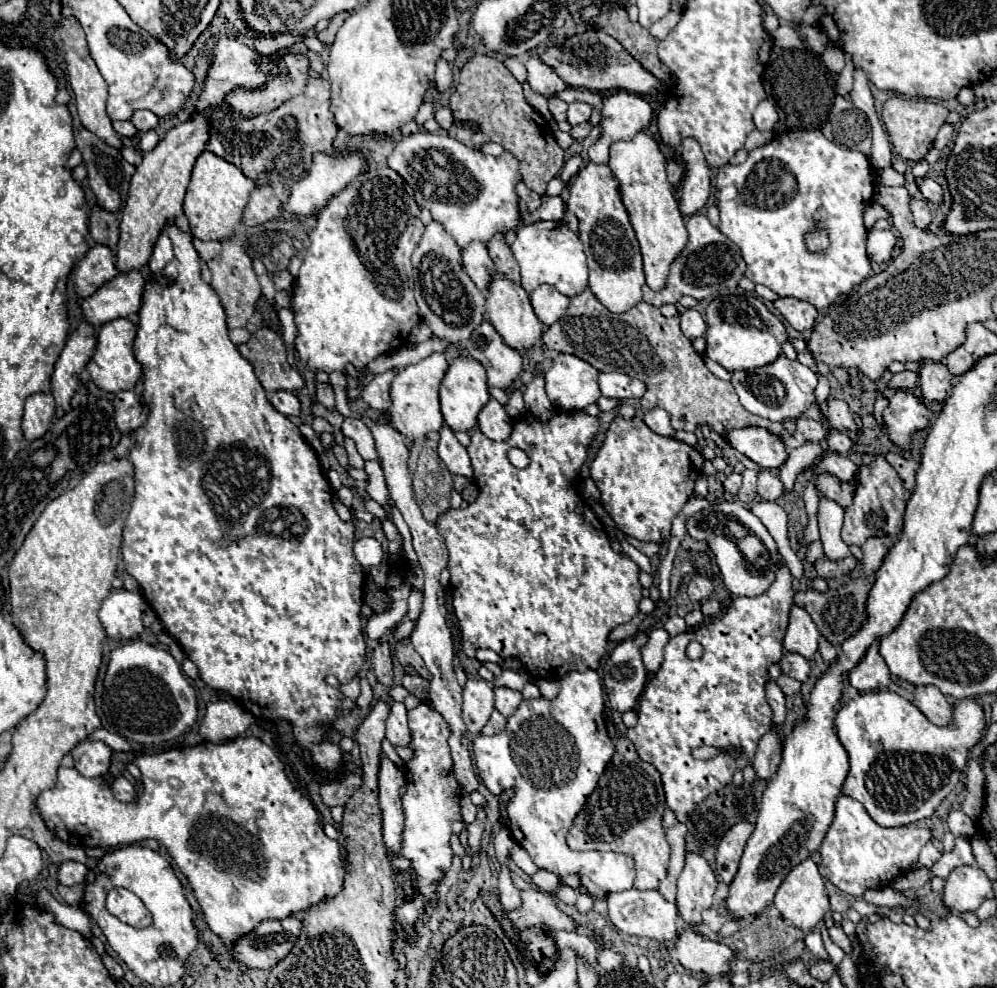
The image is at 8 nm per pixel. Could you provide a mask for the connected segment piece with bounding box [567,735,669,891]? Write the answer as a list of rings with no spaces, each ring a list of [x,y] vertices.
[[[627,735],[617,739],[617,751],[605,767],[595,791],[587,799],[581,817],[577,815],[573,829],[569,831],[569,847],[577,851],[617,851],[635,859],[635,889],[657,889],[659,881],[667,875],[669,843],[665,841],[665,829],[661,827],[661,815],[667,807],[661,773],[637,755],[635,745]]]

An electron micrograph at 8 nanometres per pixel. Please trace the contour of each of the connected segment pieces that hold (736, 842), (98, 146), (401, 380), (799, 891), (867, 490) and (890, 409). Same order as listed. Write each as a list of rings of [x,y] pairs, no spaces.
[[[743,821],[743,823],[733,825],[721,837],[721,841],[717,845],[717,855],[715,855],[715,867],[717,867],[717,873],[723,879],[723,883],[729,885],[731,879],[735,877],[743,847],[745,847],[745,843],[747,843],[751,833],[753,833],[753,825]]]
[[[75,125],[73,129],[75,135],[75,145],[83,155],[83,165],[87,167],[87,179],[89,179],[89,187],[97,197],[97,203],[107,209],[107,211],[119,211],[123,207],[123,201],[127,197],[129,191],[129,181],[135,173],[135,167],[131,163],[127,163],[121,157],[121,151],[107,145],[103,139],[99,139],[97,135],[93,135],[89,129],[85,129],[83,125]]]
[[[433,353],[427,359],[419,361],[417,365],[409,365],[401,369],[391,383],[391,391],[389,391],[391,405],[389,409],[383,411],[385,419],[381,419],[381,423],[405,435],[409,441],[409,447],[413,447],[419,439],[425,439],[429,431],[439,431],[443,425],[443,415],[439,409],[439,383],[447,367],[449,367],[449,361],[445,353]]]
[[[805,859],[803,863],[799,863],[781,883],[781,887],[777,889],[775,895],[775,909],[781,913],[781,917],[785,921],[789,921],[791,925],[795,925],[801,931],[811,931],[821,919],[823,915],[829,911],[829,897],[825,893],[825,885],[823,885],[823,877],[819,873],[819,867],[811,861]]]
[[[879,455],[871,465],[861,465],[857,491],[853,495],[853,505],[845,511],[845,523],[841,537],[847,545],[863,545],[869,537],[899,535],[903,529],[903,513],[911,493],[901,485],[897,471]]]
[[[895,391],[883,411],[883,421],[889,429],[889,439],[903,449],[911,447],[911,433],[925,429],[931,409],[907,391]]]

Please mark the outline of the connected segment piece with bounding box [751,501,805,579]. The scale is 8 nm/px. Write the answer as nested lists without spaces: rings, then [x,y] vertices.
[[[755,501],[755,503],[751,503],[751,513],[761,519],[761,523],[767,527],[767,531],[775,539],[779,553],[785,559],[793,577],[801,579],[805,575],[805,569],[803,569],[803,563],[797,559],[795,551],[789,545],[787,513],[783,511],[783,507],[779,507],[777,503],[769,503],[769,501]]]

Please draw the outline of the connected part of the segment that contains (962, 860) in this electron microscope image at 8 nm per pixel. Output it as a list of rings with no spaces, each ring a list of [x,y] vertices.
[[[957,837],[955,839],[955,847],[953,851],[949,853],[943,853],[943,857],[931,867],[933,875],[941,877],[941,879],[947,879],[949,873],[955,869],[955,867],[961,867],[961,865],[975,865],[975,857],[971,853],[971,837]]]

